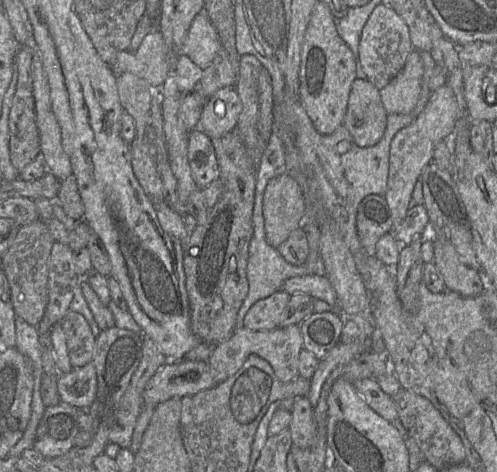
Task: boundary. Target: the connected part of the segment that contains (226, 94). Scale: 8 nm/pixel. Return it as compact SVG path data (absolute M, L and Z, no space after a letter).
M235 87L219 89L209 96L196 125L211 141L230 134L236 127L242 103Z

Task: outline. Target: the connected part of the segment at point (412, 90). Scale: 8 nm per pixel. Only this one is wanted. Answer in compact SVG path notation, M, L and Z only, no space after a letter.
M412 50L404 67L380 90L382 104L388 114L411 114L419 100L424 73L419 51Z

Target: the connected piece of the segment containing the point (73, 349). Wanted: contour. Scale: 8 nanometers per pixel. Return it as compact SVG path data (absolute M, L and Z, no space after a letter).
M69 310L59 323L66 337L72 367L82 367L91 362L96 338L85 318L81 314Z

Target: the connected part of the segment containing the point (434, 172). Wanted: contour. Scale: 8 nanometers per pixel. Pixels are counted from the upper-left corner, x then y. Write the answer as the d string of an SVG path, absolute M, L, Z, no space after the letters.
M432 160L423 170L421 181L423 205L427 210L434 240L444 239L454 247L463 263L475 270L481 271L481 265L476 257L473 246L471 222L452 172L439 167Z

